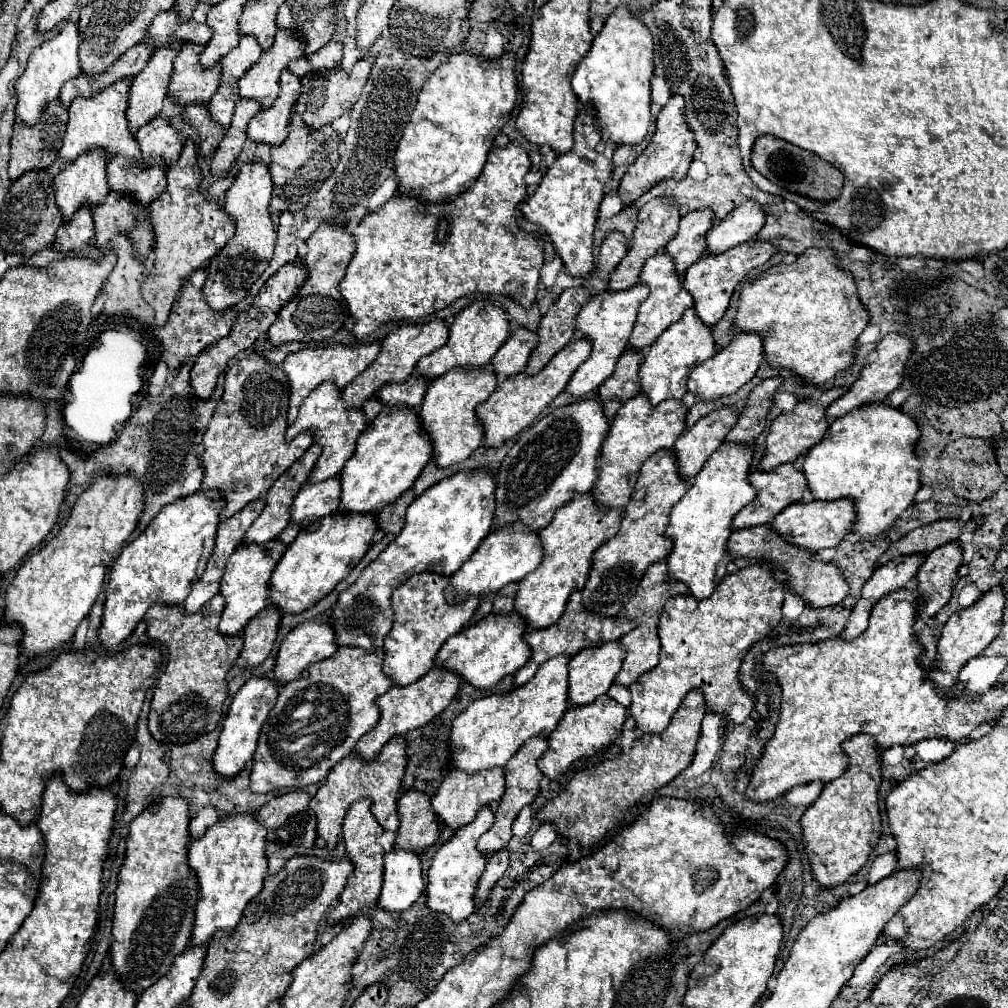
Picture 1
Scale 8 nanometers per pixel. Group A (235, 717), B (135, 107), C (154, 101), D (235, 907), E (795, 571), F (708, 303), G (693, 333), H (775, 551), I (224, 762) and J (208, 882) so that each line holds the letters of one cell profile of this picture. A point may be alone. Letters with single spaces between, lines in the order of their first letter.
A I
B C
D J
E H
F
G

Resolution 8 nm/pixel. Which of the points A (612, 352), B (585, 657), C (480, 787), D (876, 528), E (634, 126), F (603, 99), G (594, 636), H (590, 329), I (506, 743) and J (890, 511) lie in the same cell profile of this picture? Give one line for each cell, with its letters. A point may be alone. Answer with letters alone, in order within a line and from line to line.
A H
B
C
D J
E F
G
I

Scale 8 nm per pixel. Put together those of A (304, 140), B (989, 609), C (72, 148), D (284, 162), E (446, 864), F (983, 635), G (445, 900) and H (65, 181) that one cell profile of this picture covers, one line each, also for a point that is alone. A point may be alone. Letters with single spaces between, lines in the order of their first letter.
A D
B F
C
E G
H

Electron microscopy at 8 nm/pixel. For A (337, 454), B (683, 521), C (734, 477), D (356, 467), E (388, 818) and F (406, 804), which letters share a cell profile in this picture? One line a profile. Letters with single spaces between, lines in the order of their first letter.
A
B C
D
E
F

